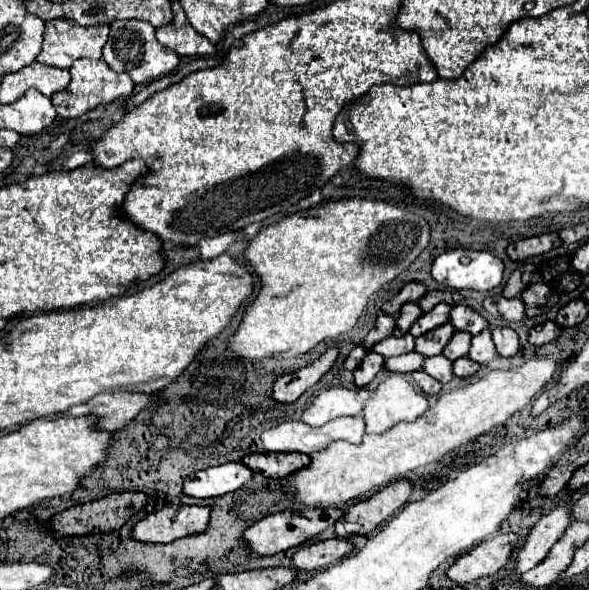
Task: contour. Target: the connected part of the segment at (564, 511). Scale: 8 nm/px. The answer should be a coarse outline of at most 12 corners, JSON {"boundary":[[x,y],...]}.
{"boundary":[[556,507],[532,527],[514,571],[542,563],[572,523],[572,507]]}

